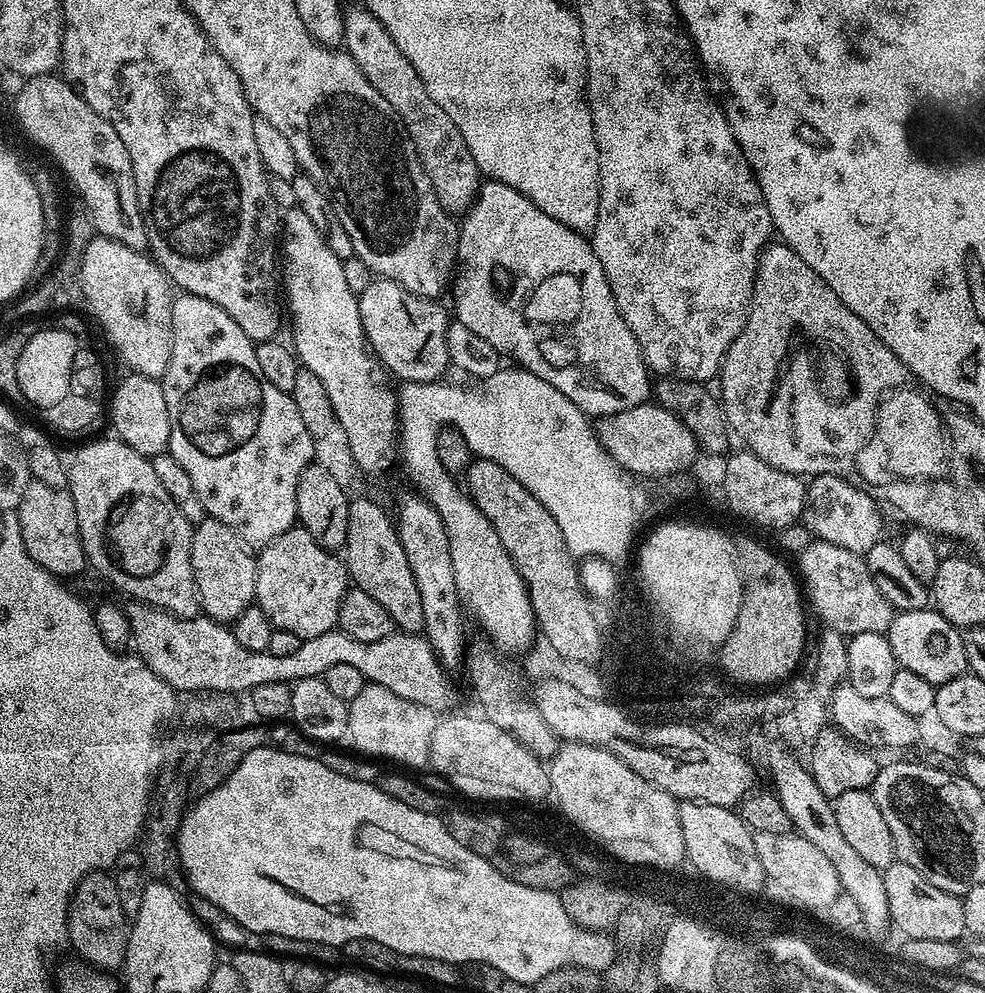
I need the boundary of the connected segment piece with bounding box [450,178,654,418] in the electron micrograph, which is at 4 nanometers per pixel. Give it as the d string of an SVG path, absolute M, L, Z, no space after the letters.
M491 178L485 179L481 183L480 191L476 193L476 198L463 220L458 228L460 241L456 247L454 279L450 284L450 297L452 296L453 304L451 307L454 309L455 319L460 320L462 326L474 330L474 334L486 338L486 342L490 342L490 346L494 346L494 350L498 350L505 357L513 356L516 359L513 361L519 367L534 373L538 378L544 379L555 389L560 390L562 394L566 394L567 398L570 398L570 402L574 402L574 406L589 418L613 416L622 410L630 410L639 404L649 403L650 393L654 388L653 381L648 381L650 369L644 362L644 356L640 353L640 343L634 338L630 326L626 326L626 322L614 302L610 282L606 282L606 270L602 270L602 262L598 262L598 254L594 254L587 235L570 230L570 226L562 226L562 222L558 222L558 218L550 218L550 214L538 210L538 206L534 206L534 202L530 202L530 198L526 198L518 190L506 186L500 180Z

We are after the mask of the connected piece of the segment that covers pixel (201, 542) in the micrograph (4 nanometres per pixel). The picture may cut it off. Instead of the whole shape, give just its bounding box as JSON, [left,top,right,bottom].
[190,518,256,622]

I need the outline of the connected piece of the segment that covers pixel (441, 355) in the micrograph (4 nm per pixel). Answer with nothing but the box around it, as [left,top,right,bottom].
[358,278,450,383]

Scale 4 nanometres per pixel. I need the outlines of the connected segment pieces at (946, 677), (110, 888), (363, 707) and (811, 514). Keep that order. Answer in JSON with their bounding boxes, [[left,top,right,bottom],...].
[[886,607,968,686],[67,871,129,974],[347,682,438,768],[802,476,884,554]]

